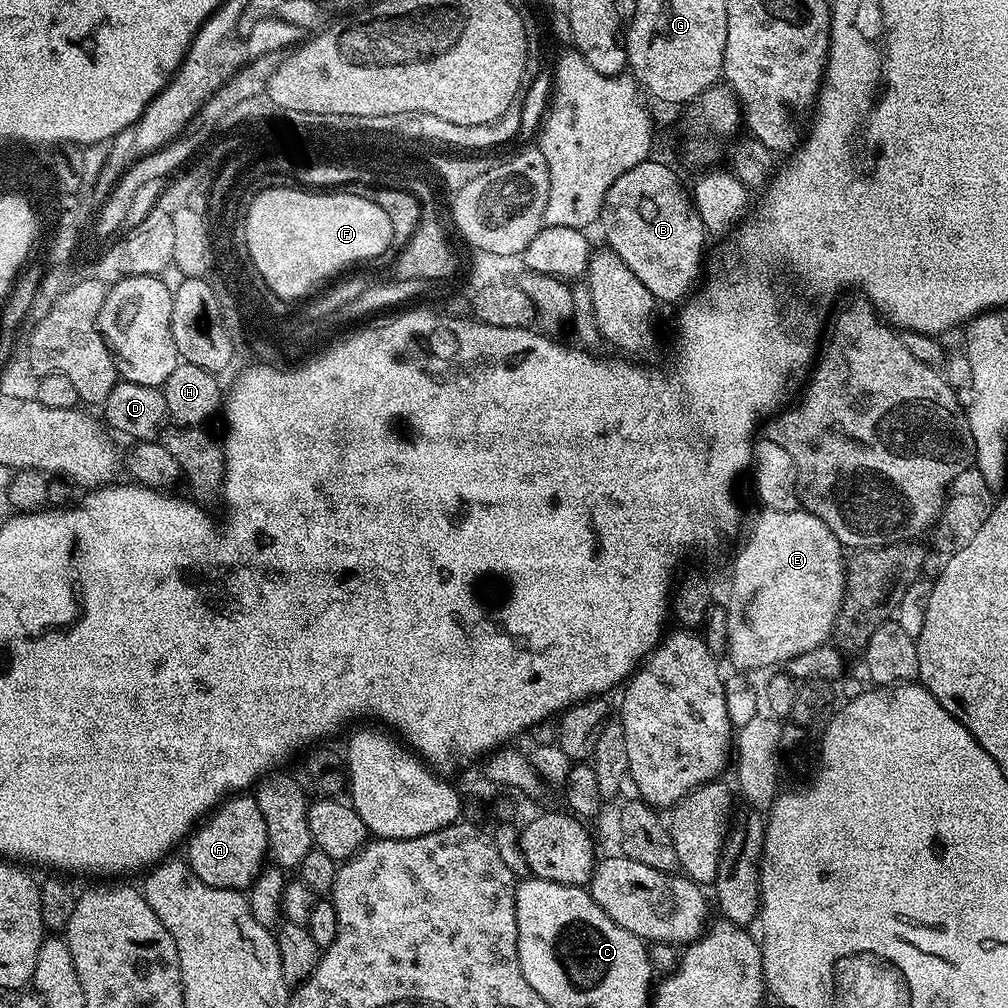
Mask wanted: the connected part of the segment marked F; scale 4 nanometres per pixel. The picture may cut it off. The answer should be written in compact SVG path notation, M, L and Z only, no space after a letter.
M268 188L265 192L257 191L255 193L254 202L247 205L248 217L243 217L243 223L246 228L245 244L249 248L249 256L256 256L255 264L262 266L264 276L272 283L272 288L278 290L278 295L296 296L298 290L306 287L306 282L311 280L320 280L322 274L327 271L332 272L338 270L343 273L345 270L351 269L351 264L356 264L359 260L372 260L375 256L380 256L384 251L392 248L392 231L390 230L390 218L386 218L382 206L378 206L367 195L359 196L356 192L344 192L348 190L306 190L303 192L300 188Z

